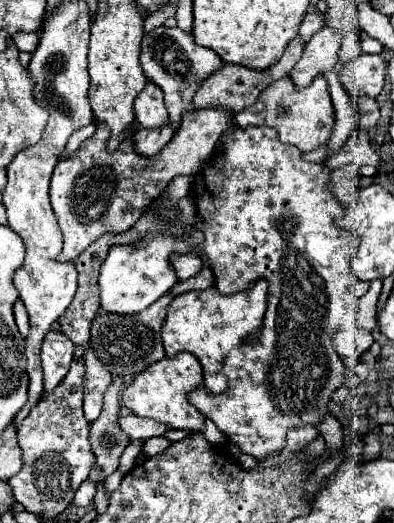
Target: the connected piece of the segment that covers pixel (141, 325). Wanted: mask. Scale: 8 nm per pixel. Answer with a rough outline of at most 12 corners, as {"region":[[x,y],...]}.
{"region":[[173,296],[137,314],[97,314],[87,346],[113,376],[165,358]]}

